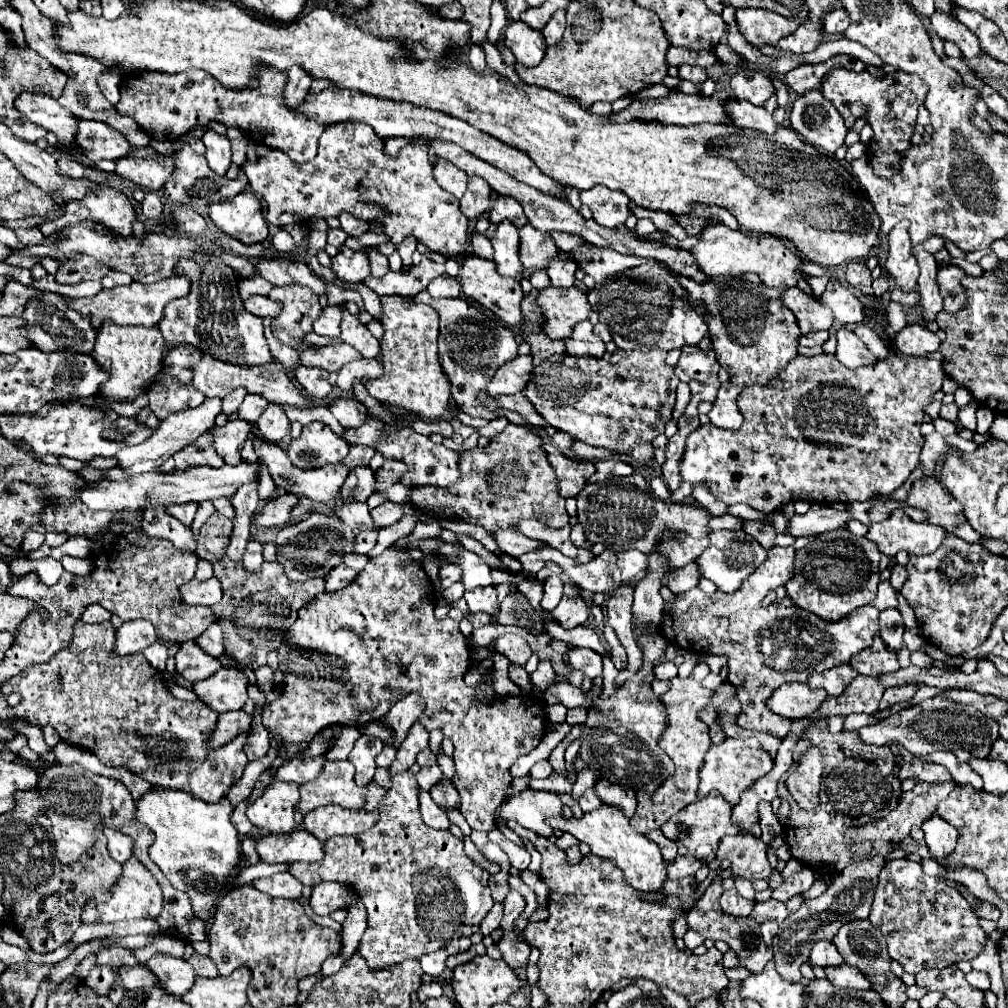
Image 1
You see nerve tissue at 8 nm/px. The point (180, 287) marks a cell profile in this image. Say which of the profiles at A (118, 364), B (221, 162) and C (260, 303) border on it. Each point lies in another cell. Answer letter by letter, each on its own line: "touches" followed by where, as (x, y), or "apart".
A: touches (125, 324)
B: apart
C: apart

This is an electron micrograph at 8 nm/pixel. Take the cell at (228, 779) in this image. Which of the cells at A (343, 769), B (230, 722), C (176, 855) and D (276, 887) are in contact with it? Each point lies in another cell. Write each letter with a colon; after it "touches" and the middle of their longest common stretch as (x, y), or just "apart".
A: apart
B: touches (231, 738)
C: touches (205, 800)
D: apart

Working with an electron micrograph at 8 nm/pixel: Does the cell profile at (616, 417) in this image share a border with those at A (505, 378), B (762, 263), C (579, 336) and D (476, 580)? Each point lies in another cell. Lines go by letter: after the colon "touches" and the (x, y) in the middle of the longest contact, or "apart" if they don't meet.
A: touches (528, 379)
B: apart
C: touches (585, 355)
D: apart

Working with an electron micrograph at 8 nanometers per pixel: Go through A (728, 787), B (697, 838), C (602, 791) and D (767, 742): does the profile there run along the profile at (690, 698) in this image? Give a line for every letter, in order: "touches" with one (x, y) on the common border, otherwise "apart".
A: touches (700, 768)
B: touches (678, 811)
C: touches (636, 803)
D: apart

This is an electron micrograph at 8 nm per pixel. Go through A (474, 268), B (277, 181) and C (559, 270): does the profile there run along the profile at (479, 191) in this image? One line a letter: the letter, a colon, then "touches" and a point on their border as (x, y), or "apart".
A: apart
B: touches (462, 212)
C: apart

